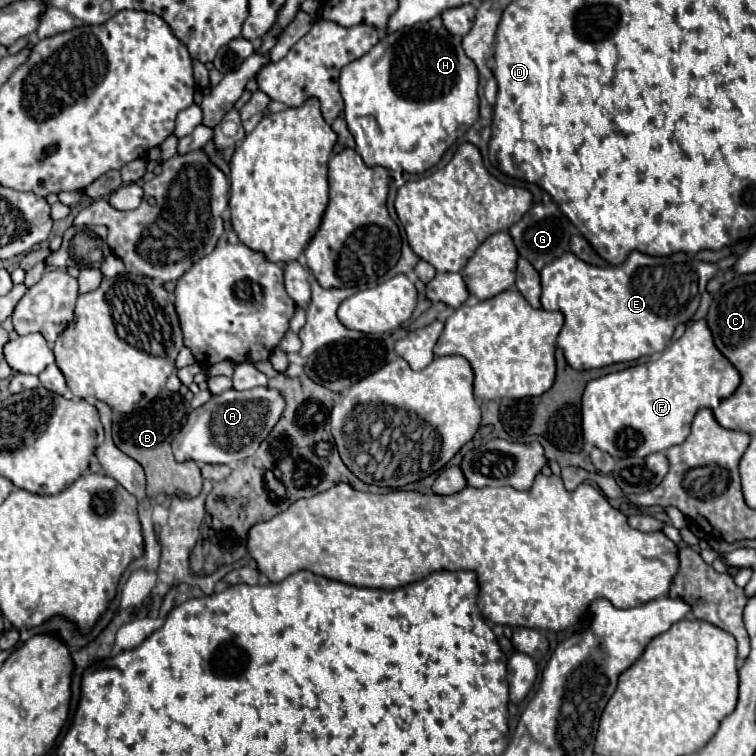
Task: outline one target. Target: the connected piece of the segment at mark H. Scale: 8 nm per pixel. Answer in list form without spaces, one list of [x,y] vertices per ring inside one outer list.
[[[429,23],[381,35],[379,43],[367,55],[349,63],[341,71],[339,85],[345,101],[347,127],[355,137],[357,153],[367,167],[381,165],[385,169],[395,169],[395,165],[399,165],[407,173],[423,173],[437,165],[457,137],[479,119],[479,73],[475,63],[465,55],[459,37],[451,35],[445,27],[435,29]]]

